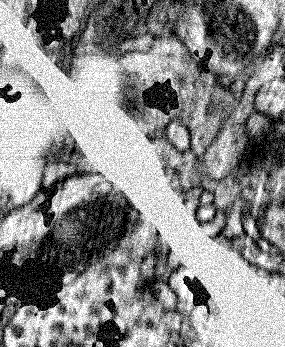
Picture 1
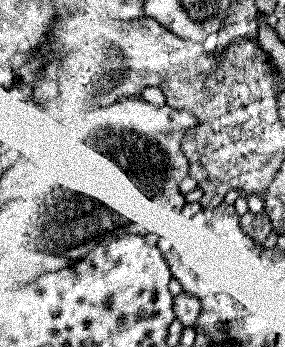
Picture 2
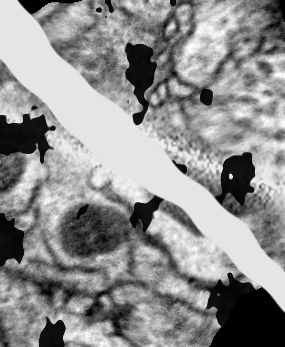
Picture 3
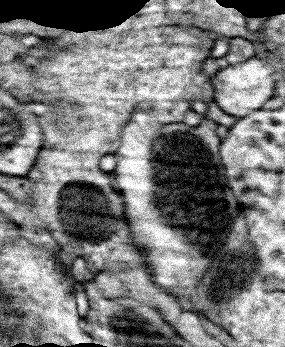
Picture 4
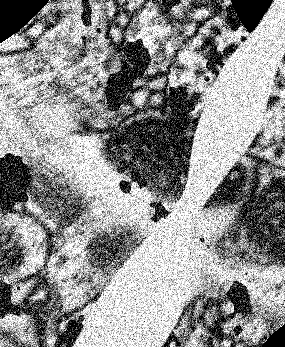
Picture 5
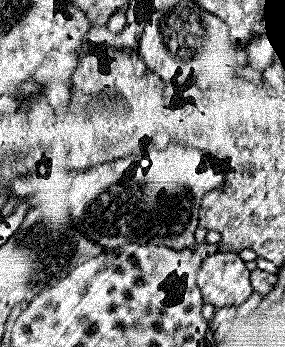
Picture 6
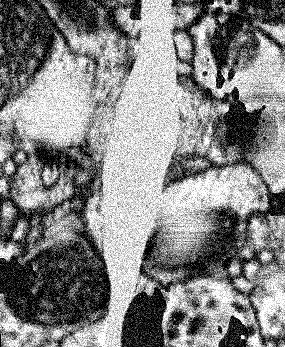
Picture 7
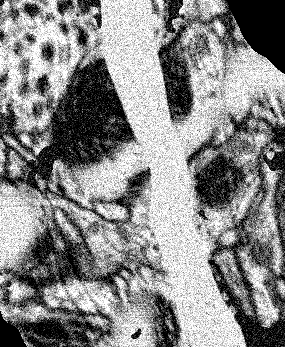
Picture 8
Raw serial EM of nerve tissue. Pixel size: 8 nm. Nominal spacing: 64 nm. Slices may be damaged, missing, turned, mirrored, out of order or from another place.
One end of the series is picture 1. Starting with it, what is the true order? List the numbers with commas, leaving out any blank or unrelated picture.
1, 8, 3, 2, 4, 6, 5, 7

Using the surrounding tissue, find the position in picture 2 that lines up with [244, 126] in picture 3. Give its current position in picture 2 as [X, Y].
[103, 273]

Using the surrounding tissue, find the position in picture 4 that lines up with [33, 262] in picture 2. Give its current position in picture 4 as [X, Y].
[237, 247]

